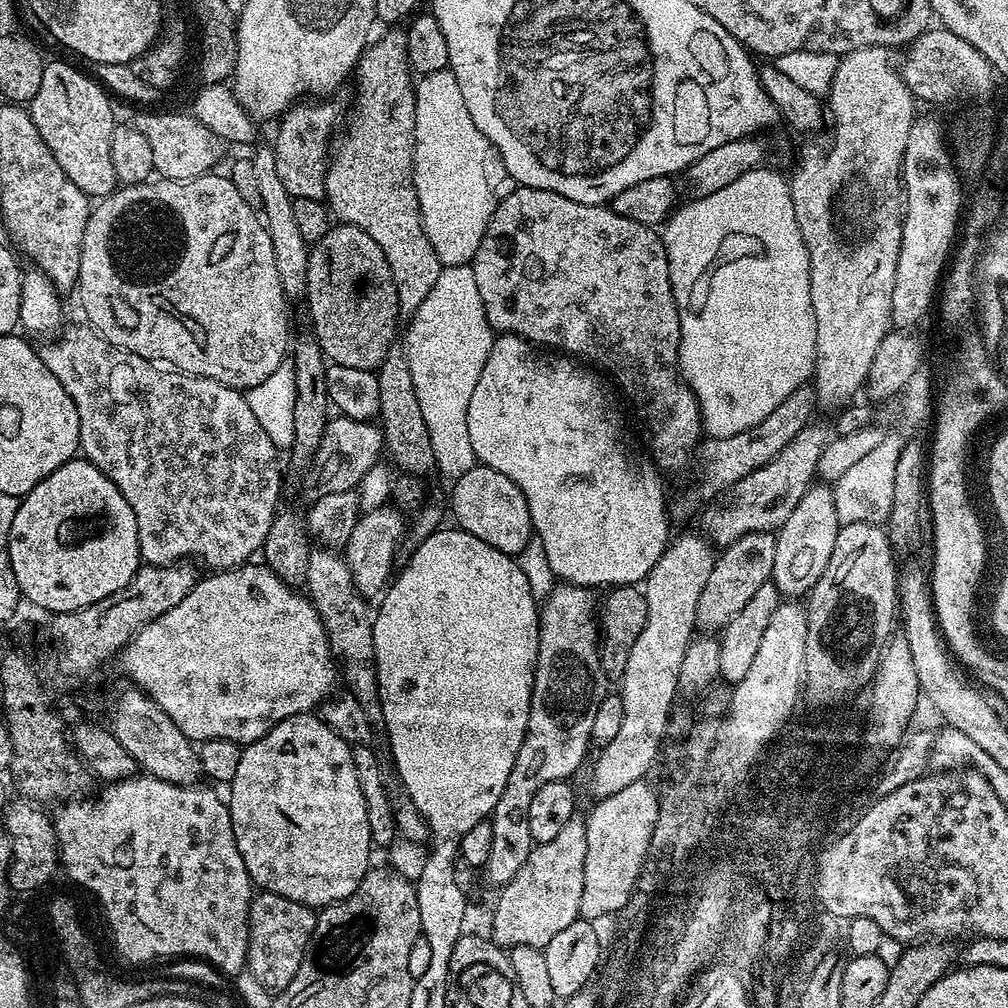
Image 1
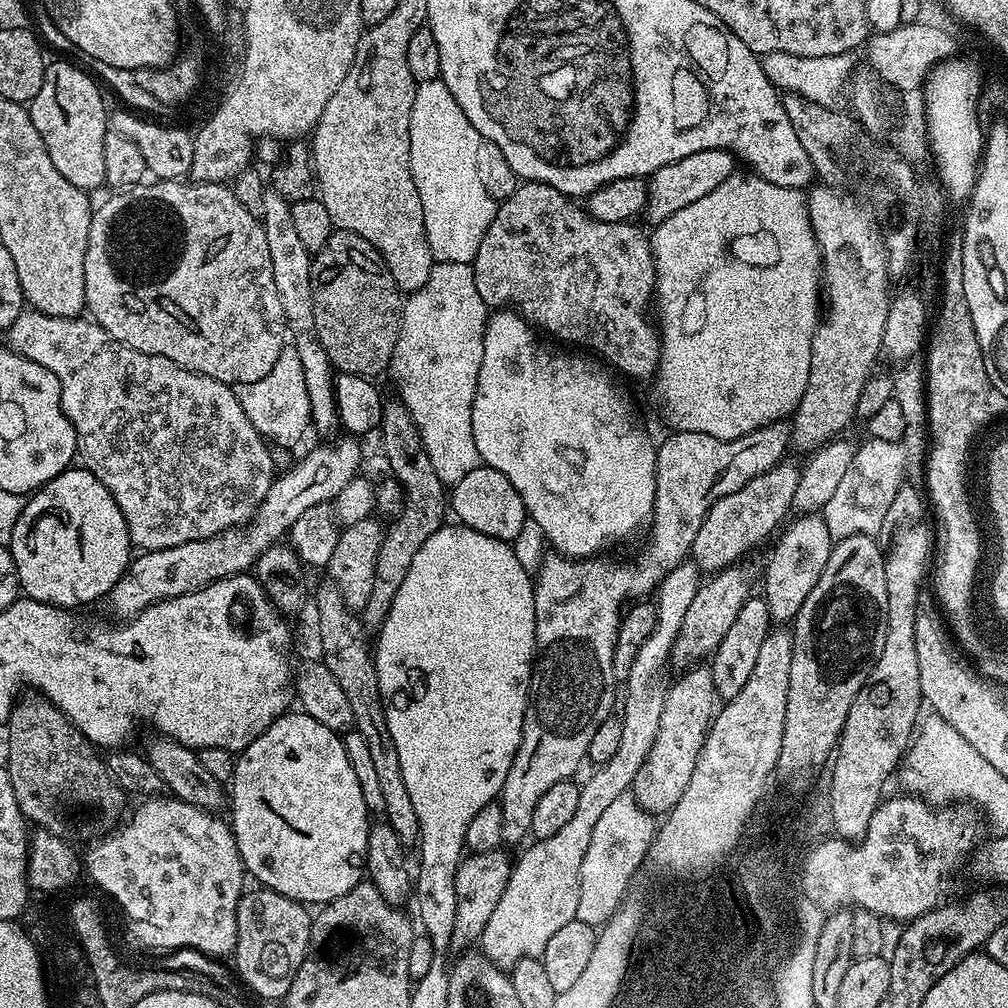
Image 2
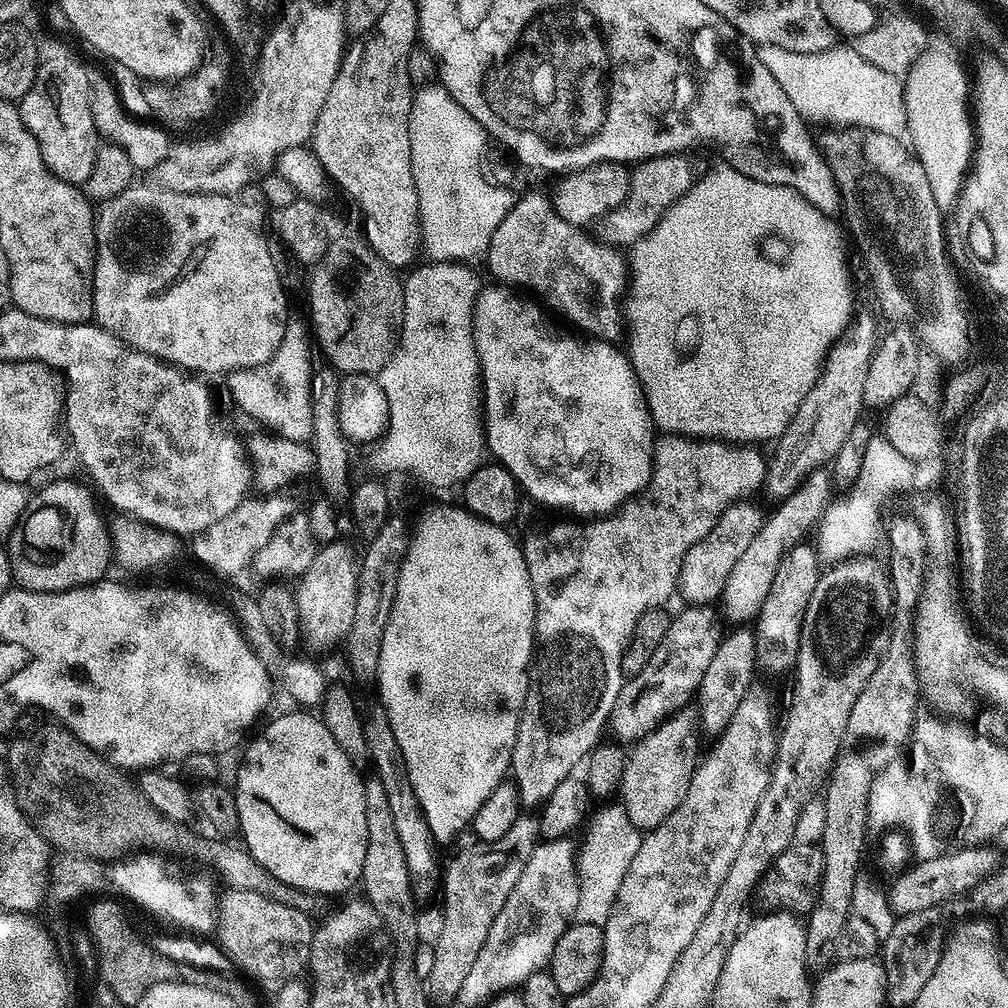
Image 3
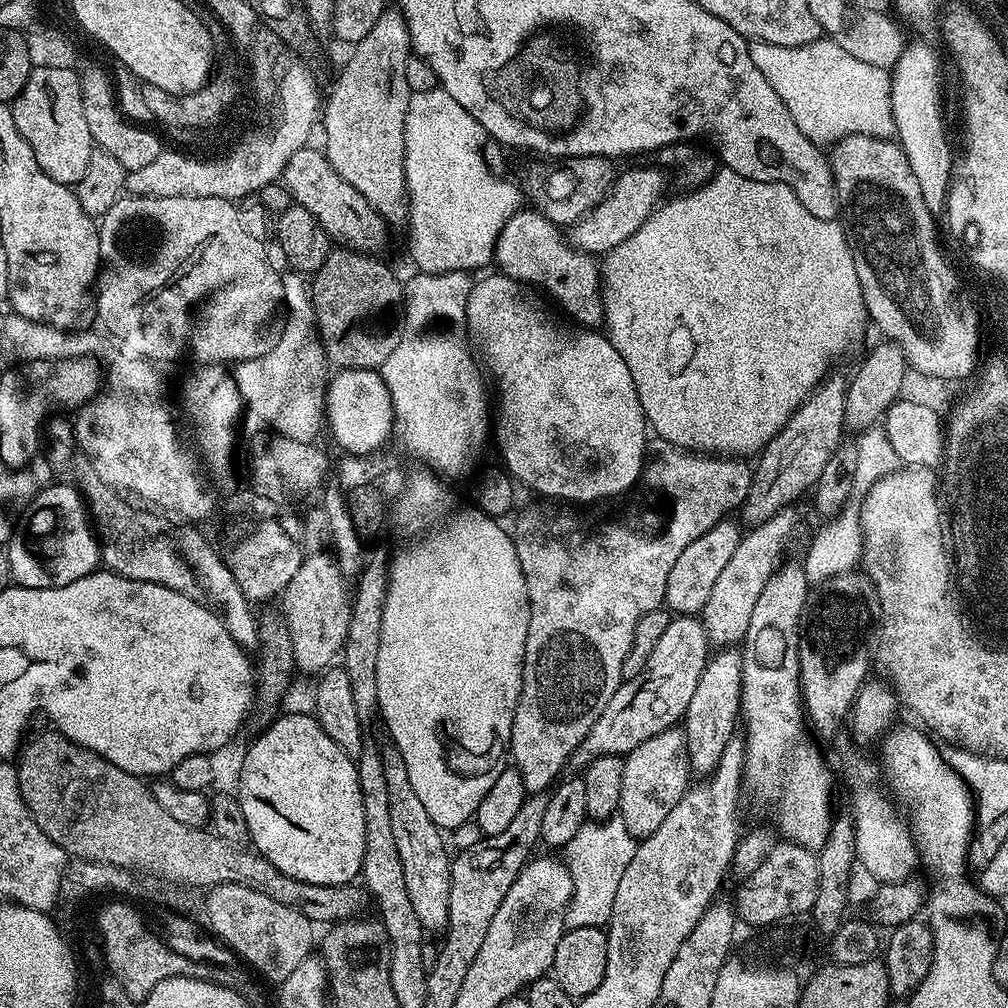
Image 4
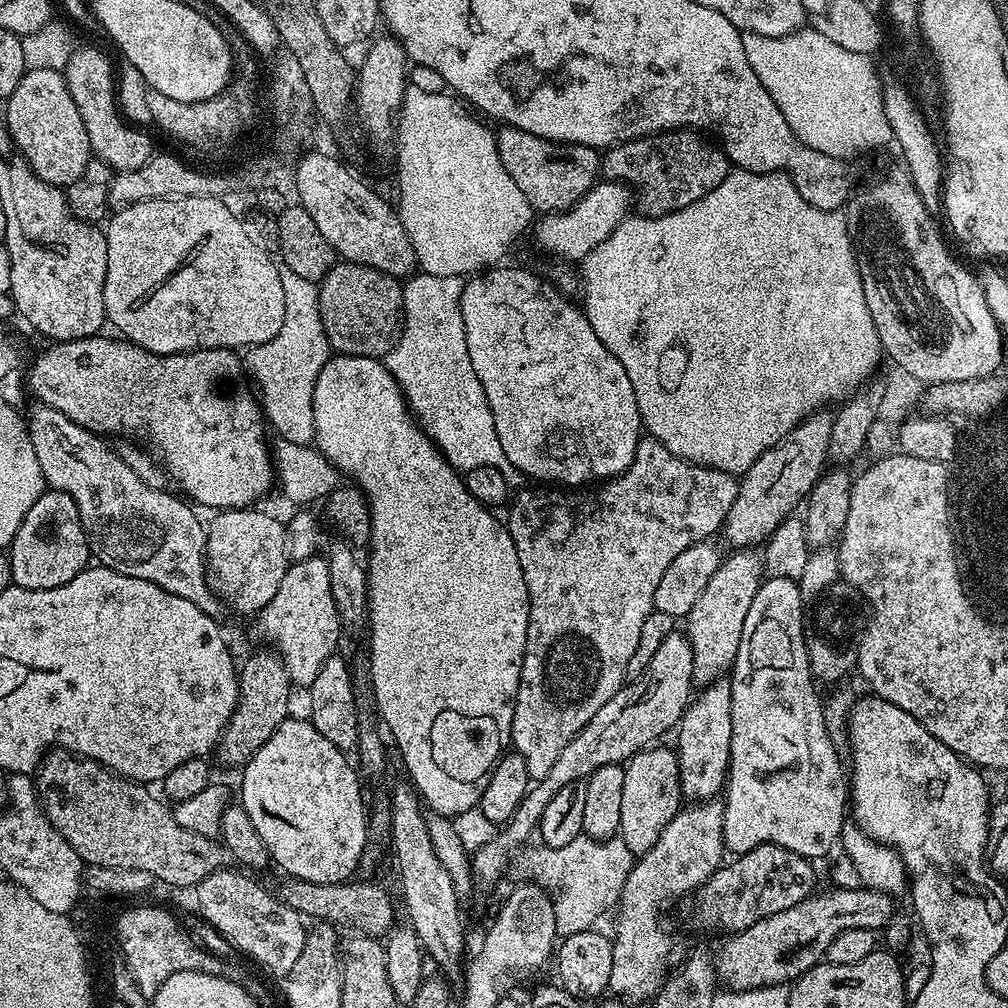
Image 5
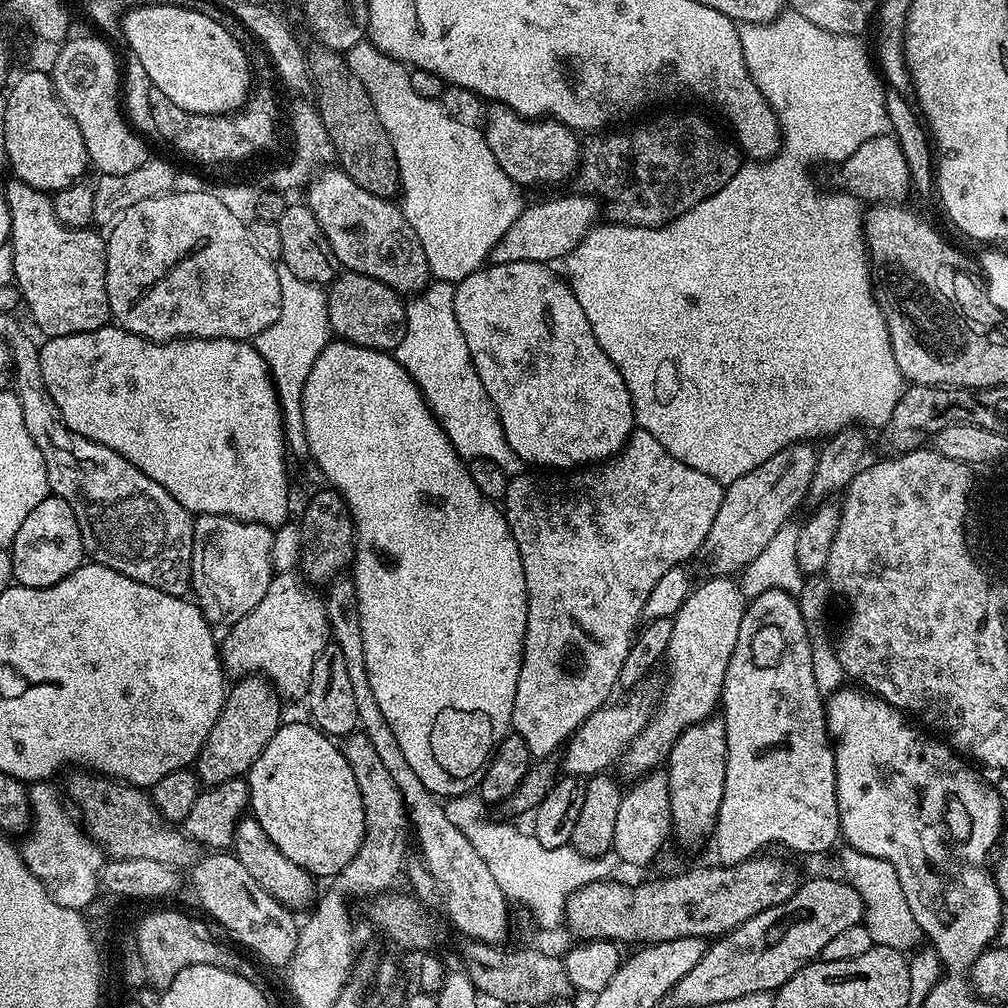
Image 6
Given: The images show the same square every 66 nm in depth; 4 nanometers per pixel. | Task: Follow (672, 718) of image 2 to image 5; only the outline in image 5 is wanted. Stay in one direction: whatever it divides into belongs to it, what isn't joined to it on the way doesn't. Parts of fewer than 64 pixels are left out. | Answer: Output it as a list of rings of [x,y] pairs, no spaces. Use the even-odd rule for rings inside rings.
[[[649,746],[640,749],[631,760],[624,764],[624,781],[622,782],[622,816],[618,839],[626,842],[626,850],[632,852],[633,857],[646,855],[650,846],[658,842],[664,827],[680,813],[682,797],[680,795],[680,767],[675,751],[671,747]]]

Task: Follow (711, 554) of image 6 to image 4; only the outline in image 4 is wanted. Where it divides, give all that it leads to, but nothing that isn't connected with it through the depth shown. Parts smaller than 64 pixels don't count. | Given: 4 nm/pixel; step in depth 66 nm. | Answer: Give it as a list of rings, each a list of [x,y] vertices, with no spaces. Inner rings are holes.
[[[834,376],[821,383],[788,419],[784,429],[759,453],[760,465],[755,465],[750,494],[742,505],[742,512],[752,519],[753,525],[761,524],[775,512],[795,505],[795,500],[820,480],[822,470],[826,470],[826,462],[839,452],[846,435],[844,419],[849,381]]]

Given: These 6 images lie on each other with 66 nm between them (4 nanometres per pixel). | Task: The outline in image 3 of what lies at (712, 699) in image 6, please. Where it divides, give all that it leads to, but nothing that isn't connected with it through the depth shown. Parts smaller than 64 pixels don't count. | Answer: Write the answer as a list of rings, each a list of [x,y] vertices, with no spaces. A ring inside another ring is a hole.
[[[824,466],[816,468],[800,483],[800,487],[777,503],[780,505],[772,513],[770,511],[767,513],[762,530],[754,534],[749,548],[742,553],[742,558],[738,558],[734,570],[730,570],[730,578],[726,578],[724,583],[722,612],[727,619],[729,616],[730,619],[736,620],[732,622],[744,622],[747,621],[744,620],[747,616],[752,618],[759,613],[766,594],[770,594],[770,582],[774,580],[778,562],[794,542],[801,541],[805,537],[803,535],[808,528],[812,530],[817,527],[829,501],[834,496],[832,484],[834,485],[832,472]]]

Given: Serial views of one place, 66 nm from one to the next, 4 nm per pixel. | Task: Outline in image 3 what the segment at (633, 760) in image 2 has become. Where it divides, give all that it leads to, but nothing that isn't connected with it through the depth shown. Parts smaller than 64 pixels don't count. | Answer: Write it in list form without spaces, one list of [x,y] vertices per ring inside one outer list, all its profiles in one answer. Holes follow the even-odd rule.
[[[565,838],[537,843],[534,854],[530,854],[530,862],[526,862],[526,870],[522,870],[522,878],[518,878],[514,890],[510,890],[510,898],[506,898],[506,906],[498,910],[498,918],[494,918],[494,926],[490,926],[490,934],[486,934],[482,950],[474,961],[474,966],[470,966],[470,974],[466,974],[466,982],[459,994],[461,1001],[483,1005],[493,996],[515,989],[512,988],[515,984],[516,987],[523,985],[524,979],[531,972],[539,972],[549,967],[558,938],[562,938],[580,906],[578,848],[571,842],[571,839]]]

